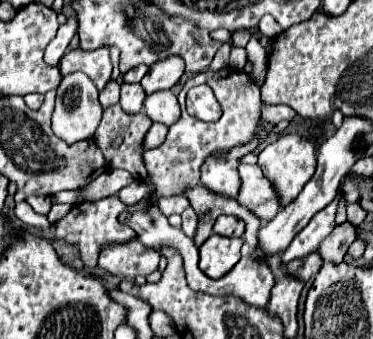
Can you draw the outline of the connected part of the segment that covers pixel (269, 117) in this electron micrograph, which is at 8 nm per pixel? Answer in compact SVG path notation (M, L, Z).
M261 103L261 117L259 121L265 121L269 125L277 125L283 119L293 119L295 111L287 105L265 105Z

